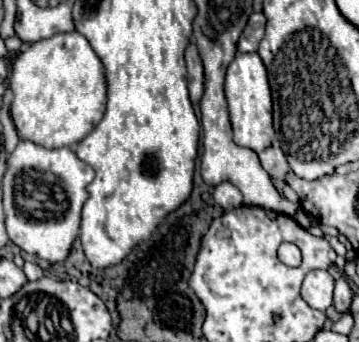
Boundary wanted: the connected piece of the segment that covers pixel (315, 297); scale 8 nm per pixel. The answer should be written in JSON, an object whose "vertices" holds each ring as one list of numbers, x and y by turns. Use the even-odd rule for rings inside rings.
{"vertices":[[313,269,305,275,301,287,303,299,319,311,325,311,333,305,333,277,325,269]]}

